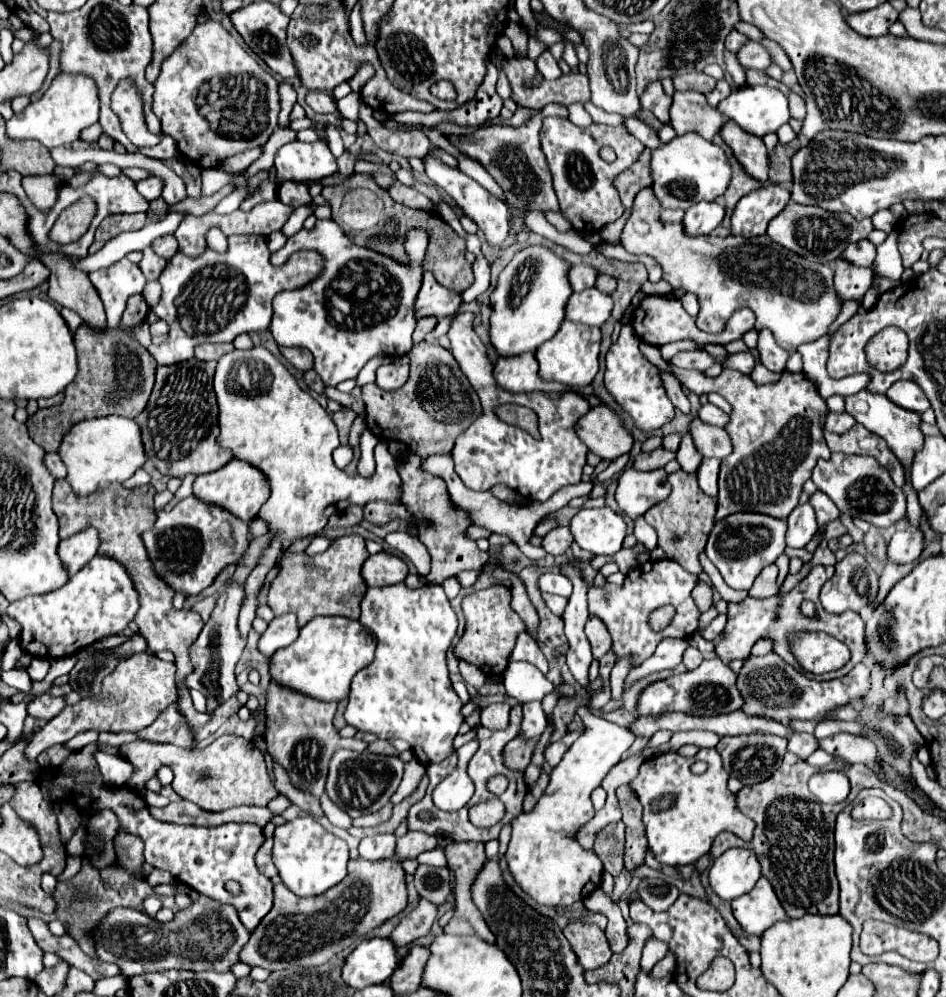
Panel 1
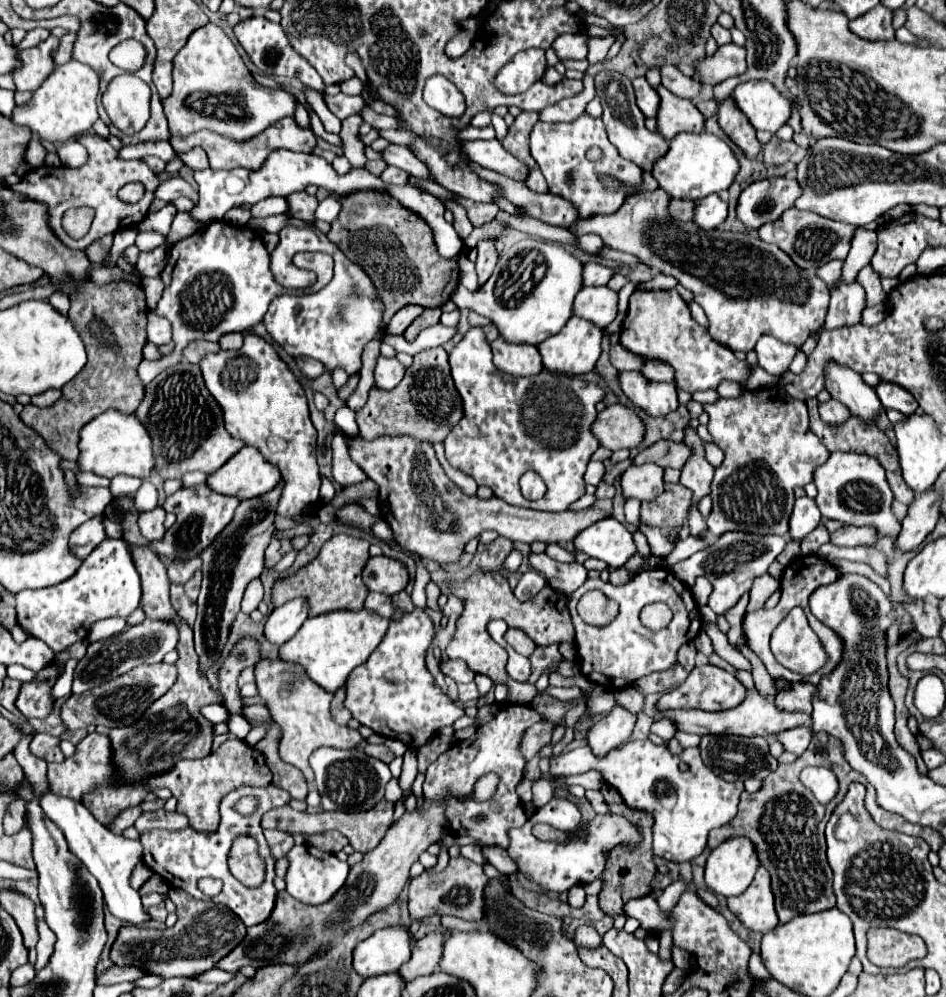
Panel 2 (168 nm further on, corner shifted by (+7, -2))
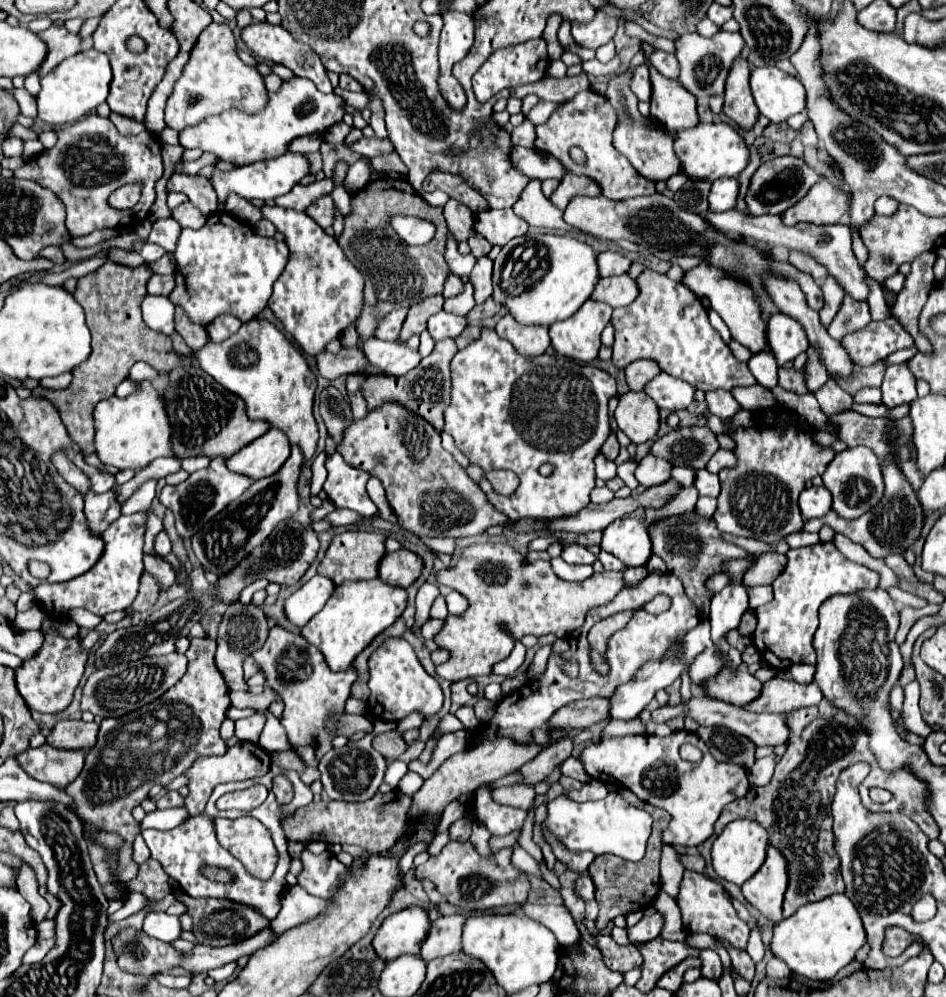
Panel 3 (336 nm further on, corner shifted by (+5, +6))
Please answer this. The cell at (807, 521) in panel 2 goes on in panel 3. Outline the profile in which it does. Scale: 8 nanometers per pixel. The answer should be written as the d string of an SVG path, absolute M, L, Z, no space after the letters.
M809 487L799 495L803 519L819 519L831 511L831 493L827 487Z

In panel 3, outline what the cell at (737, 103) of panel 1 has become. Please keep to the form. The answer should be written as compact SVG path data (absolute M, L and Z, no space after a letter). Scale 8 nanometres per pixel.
M777 67L751 69L751 93L761 115L771 123L787 121L787 117L805 109L805 89L797 77Z

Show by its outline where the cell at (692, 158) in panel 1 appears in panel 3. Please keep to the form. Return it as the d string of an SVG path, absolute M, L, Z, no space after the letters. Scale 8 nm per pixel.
M699 123L675 135L675 153L681 161L681 173L697 181L717 181L719 177L737 177L749 161L749 149L743 137L727 123Z

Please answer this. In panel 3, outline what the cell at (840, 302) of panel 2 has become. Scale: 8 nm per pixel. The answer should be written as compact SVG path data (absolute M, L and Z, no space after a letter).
M845 297L841 303L839 313L829 325L829 335L833 339L841 339L847 333L853 333L857 329L863 329L871 321L869 305L865 301L851 301L851 297Z

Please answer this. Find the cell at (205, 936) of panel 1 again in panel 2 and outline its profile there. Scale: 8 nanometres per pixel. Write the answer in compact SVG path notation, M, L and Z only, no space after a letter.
M171 889L169 899L175 903L177 923L171 929L137 929L123 927L111 947L111 961L115 965L145 965L149 973L161 977L193 977L211 969L221 957L229 955L241 939L245 939L245 923L225 905L213 901L199 901L181 889Z

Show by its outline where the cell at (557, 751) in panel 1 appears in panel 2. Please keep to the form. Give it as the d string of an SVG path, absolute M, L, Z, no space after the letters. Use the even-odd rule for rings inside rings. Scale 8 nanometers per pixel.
M649 739L627 741L603 757L593 755L591 747L577 747L551 757L551 775L577 775L587 771L599 771L603 779L621 793L631 809L647 811L655 817L653 853L677 863L691 861L701 855L707 847L709 831L735 817L739 795L745 791L741 781L729 783L709 771L703 765L697 747L683 749L679 755L673 755L665 745L653 745ZM681 761L687 761L687 771L679 769Z

